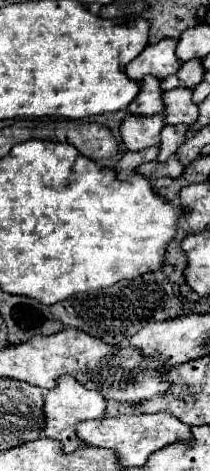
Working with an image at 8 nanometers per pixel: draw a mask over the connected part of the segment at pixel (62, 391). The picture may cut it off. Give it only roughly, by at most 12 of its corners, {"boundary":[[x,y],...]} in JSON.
{"boundary":[[61,376],[45,396],[45,436],[85,446],[75,426],[103,418],[107,400]]}

